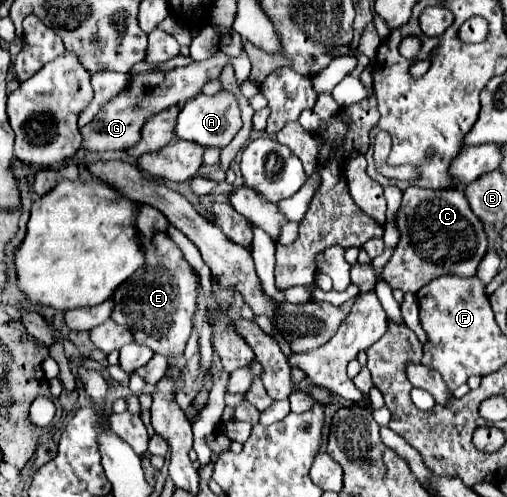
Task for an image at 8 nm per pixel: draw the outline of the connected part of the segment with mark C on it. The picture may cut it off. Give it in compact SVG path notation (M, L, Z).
M408 188L402 194L400 210L396 212L400 242L382 272L382 278L402 292L418 292L426 282L442 276L474 276L478 264L488 250L482 220L472 214L472 208L460 190L426 190Z

